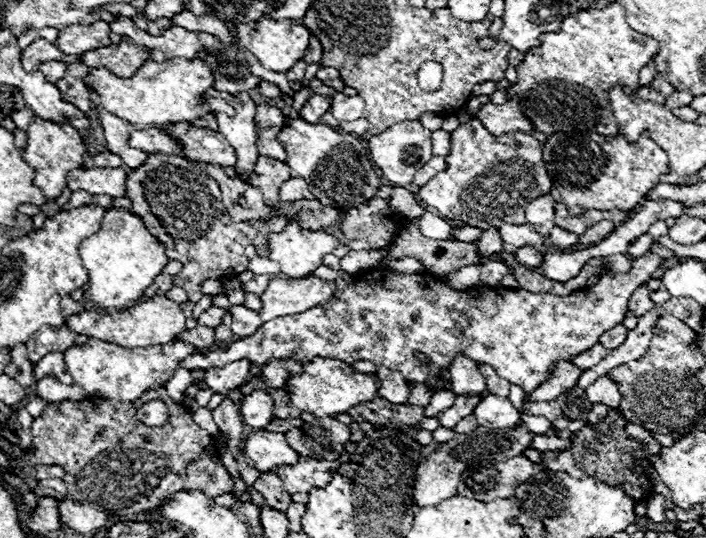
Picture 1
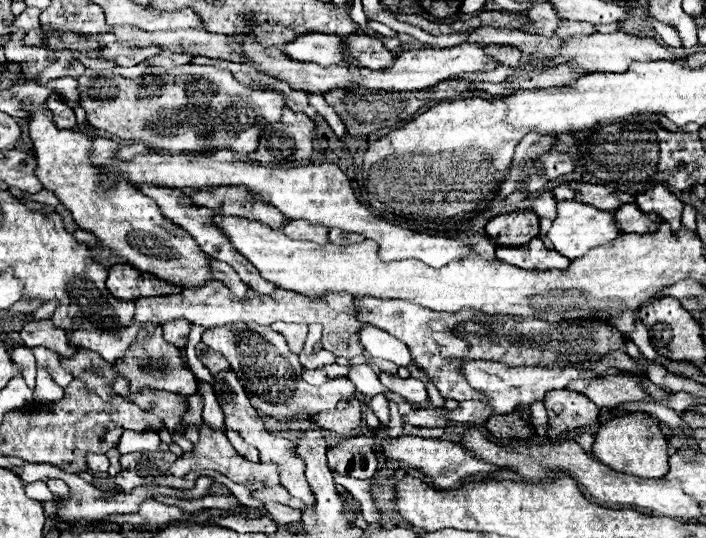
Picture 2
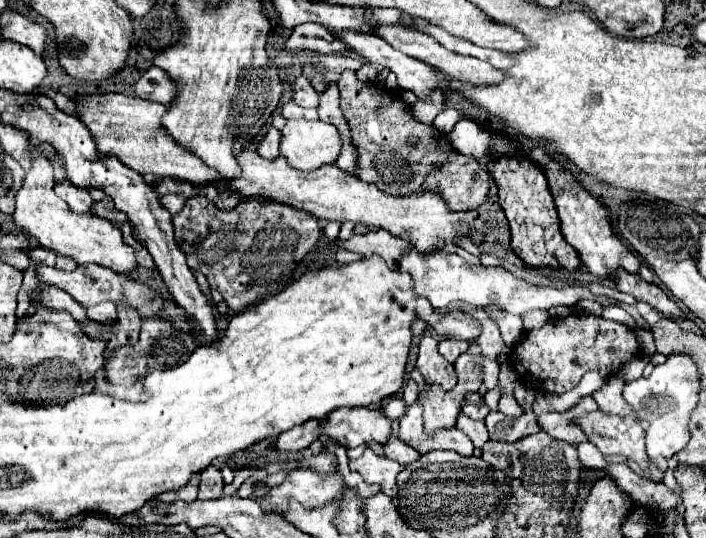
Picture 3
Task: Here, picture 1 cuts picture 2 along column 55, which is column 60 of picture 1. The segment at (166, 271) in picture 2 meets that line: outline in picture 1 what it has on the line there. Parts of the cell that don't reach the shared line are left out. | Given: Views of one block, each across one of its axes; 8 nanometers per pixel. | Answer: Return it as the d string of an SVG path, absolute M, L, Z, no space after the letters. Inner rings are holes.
M32 116L30 128L26 130L26 146L24 146L24 160L28 166L36 170L34 174L34 186L42 190L42 194L50 200L62 194L66 188L66 176L70 170L80 168L82 160L86 156L86 146L80 138L80 134L74 130L74 126L66 120L62 124L54 124L52 120L44 120L40 116Z

